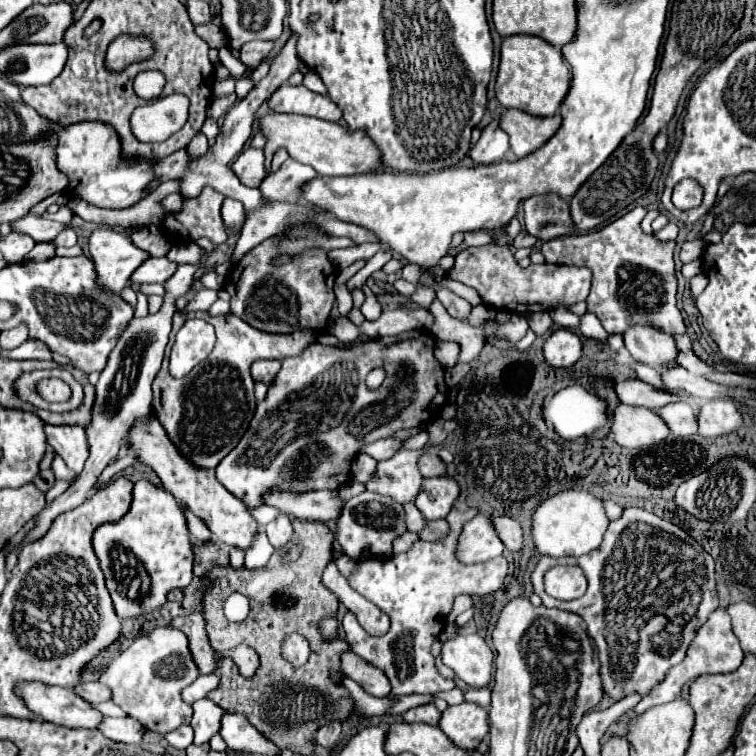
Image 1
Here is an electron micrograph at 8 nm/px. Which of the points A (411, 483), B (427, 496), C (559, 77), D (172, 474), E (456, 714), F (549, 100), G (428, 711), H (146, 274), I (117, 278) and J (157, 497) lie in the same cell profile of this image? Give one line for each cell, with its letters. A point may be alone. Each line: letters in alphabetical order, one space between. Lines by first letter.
A
B
C F
D
E
G
H
I
J

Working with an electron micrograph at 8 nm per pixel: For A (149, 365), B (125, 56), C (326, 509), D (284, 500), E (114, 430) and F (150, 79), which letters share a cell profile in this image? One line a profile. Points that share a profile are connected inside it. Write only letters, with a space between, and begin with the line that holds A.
A E
B
C D
F

